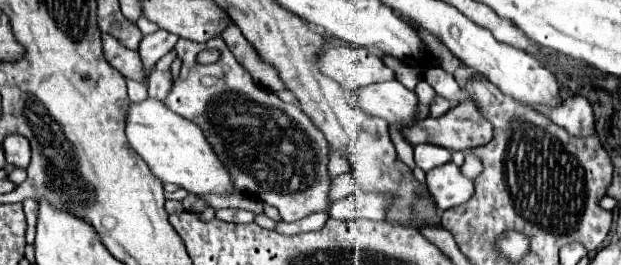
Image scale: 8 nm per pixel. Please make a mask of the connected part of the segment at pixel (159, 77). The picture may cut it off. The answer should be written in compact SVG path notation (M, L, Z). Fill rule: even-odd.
M170 51L164 59L160 59L150 77L148 77L148 95L156 97L160 101L164 101L164 97L168 97L168 93L172 91L172 79L170 79L170 63L176 59L176 53Z

